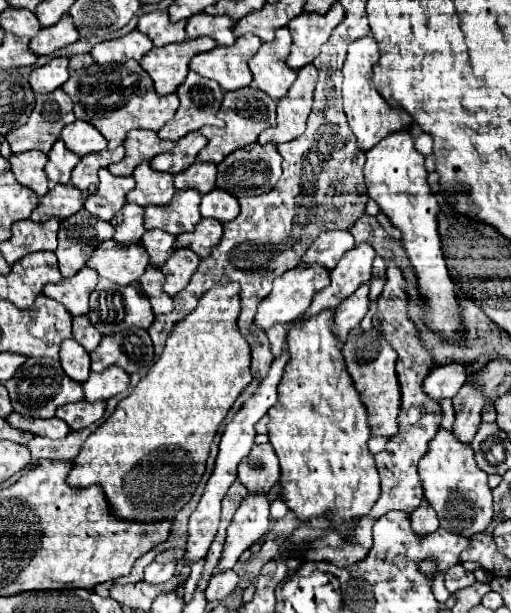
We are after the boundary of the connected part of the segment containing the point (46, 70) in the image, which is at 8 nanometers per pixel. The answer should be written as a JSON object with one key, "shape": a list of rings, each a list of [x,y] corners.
{"shape":[[[52,58],[48,64],[34,68],[30,74],[30,86],[34,92],[54,92],[68,80],[68,58]]]}

